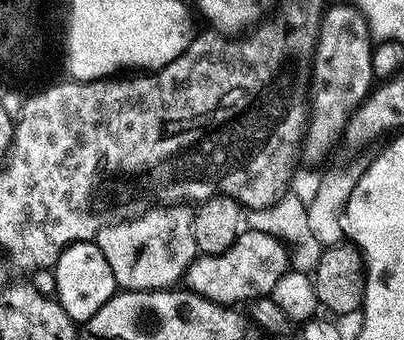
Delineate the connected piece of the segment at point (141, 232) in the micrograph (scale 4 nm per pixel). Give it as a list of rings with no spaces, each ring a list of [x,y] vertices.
[[[177,207],[163,208],[145,212],[135,220],[127,220],[124,224],[109,224],[98,231],[96,242],[108,258],[108,266],[112,266],[112,274],[116,278],[118,288],[128,292],[151,292],[157,288],[173,289],[178,279],[187,275],[188,269],[199,255],[194,237],[194,217],[189,211]]]

